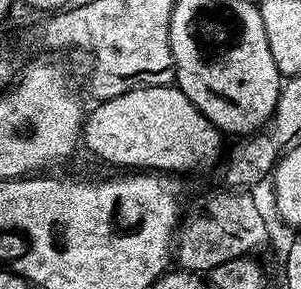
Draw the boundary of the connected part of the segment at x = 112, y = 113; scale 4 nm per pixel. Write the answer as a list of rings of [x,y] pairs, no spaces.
[[[167,85],[165,87],[144,87],[136,86],[130,88],[128,93],[120,93],[120,97],[101,100],[97,104],[98,108],[94,112],[85,116],[82,125],[81,142],[98,159],[103,159],[106,163],[111,163],[118,169],[145,169],[150,173],[179,173],[178,171],[190,171],[193,167],[206,167],[209,163],[214,163],[218,158],[221,160],[223,132],[218,126],[184,93],[177,85]]]

